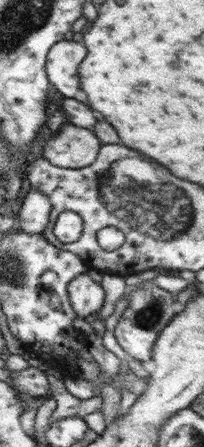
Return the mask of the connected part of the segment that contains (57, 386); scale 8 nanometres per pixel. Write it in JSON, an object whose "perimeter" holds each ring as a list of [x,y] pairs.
{"perimeter":[[[49,368],[45,371],[47,381],[52,387],[53,394],[51,397],[55,399],[56,408],[50,419],[50,425],[58,419],[64,417],[77,416],[80,418],[100,411],[104,400],[101,396],[93,396],[89,399],[79,399],[73,396],[64,385],[64,376],[57,370]]]}

